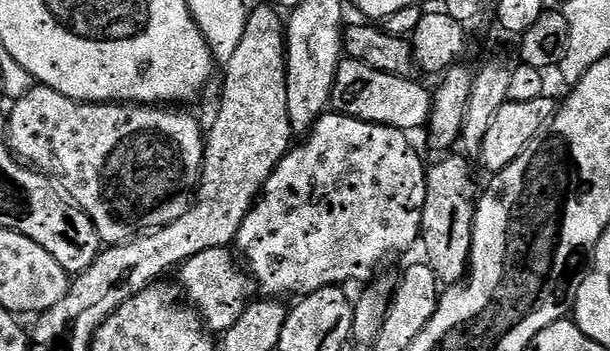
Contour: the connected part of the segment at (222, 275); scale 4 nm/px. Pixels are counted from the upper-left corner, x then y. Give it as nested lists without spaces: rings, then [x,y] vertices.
[[[224,246],[207,248],[207,252],[199,252],[191,256],[179,267],[181,273],[179,286],[188,305],[201,315],[206,327],[213,332],[229,330],[231,324],[235,324],[235,320],[243,316],[251,301],[249,293],[254,293],[255,290],[250,275],[243,269],[242,263],[238,261],[235,254],[233,259],[232,253],[234,254],[232,249]]]

